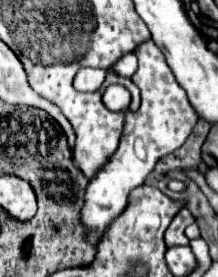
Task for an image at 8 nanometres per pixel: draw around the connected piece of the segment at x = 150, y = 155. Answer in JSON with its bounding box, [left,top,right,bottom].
[82,40,198,246]

